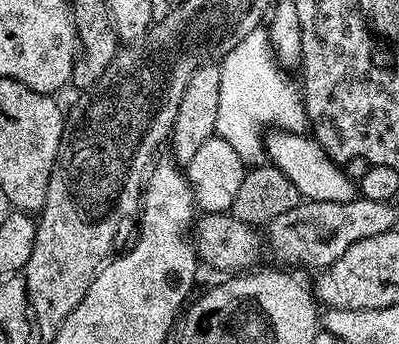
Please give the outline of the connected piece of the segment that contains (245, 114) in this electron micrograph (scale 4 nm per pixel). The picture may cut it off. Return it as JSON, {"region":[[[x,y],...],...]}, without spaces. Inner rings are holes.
{"region":[[[258,29],[247,33],[247,37],[243,37],[243,41],[239,41],[239,45],[235,45],[235,49],[231,49],[231,53],[227,53],[225,58],[220,60],[219,66],[221,68],[221,80],[219,81],[217,135],[223,141],[227,141],[227,145],[235,148],[235,153],[239,153],[239,157],[243,157],[245,164],[257,165],[262,162],[263,132],[266,129],[296,133],[306,130],[307,120],[302,94],[294,82],[292,85],[288,77],[285,76],[288,74],[278,63],[277,56],[273,54],[273,45],[269,41],[268,30]]]}

